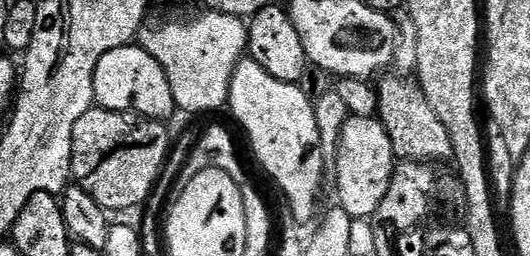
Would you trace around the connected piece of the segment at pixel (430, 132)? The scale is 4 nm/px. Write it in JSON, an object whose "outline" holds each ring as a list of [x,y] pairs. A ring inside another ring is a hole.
{"outline":[[[385,77],[381,78],[382,85],[377,86],[378,102],[384,124],[390,130],[391,137],[398,142],[399,156],[404,159],[413,159],[418,163],[428,163],[426,161],[430,159],[450,161],[454,156],[450,126],[442,120],[437,109],[426,98],[426,92],[423,91],[422,86],[413,80],[410,82],[401,81],[398,77]]]}

